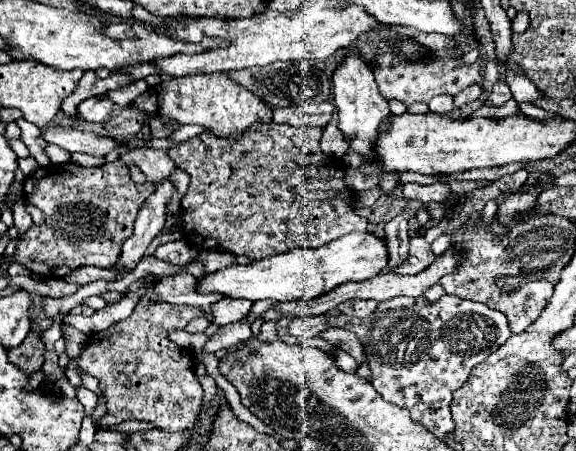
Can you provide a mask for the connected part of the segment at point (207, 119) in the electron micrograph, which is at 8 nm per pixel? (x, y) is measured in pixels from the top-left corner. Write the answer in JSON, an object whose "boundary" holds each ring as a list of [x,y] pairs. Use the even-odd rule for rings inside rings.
{"boundary":[[[195,74],[191,78],[163,82],[161,86],[159,116],[163,124],[199,124],[219,138],[239,138],[253,124],[271,122],[271,108],[263,106],[255,94],[229,80],[227,74]]]}

